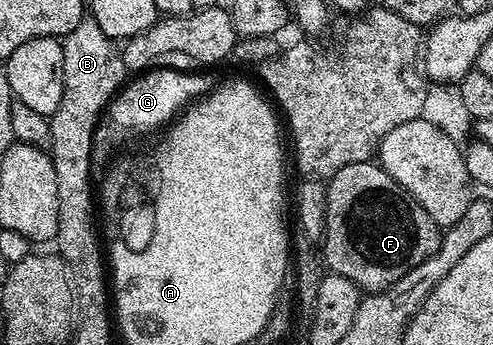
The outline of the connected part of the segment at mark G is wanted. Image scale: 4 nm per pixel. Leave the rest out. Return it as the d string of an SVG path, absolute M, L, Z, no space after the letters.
M172 67L151 68L130 78L111 99L105 112L106 117L95 127L91 146L91 166L94 170L106 170L113 154L111 153L135 132L147 133L160 130L170 124L177 116L209 92L214 91L217 80L212 72L189 72L173 70Z

